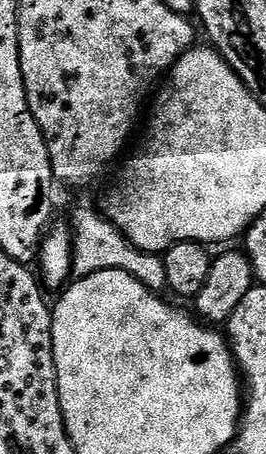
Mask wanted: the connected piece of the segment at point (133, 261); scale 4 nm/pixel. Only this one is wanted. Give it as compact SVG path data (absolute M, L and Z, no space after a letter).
M80 210L70 221L72 232L72 274L76 278L85 278L94 272L103 270L121 270L134 280L146 284L146 288L157 292L168 290L168 281L166 280L166 264L163 257L159 254L151 254L145 250L140 250L126 236L108 221L103 213L95 214L92 210Z

